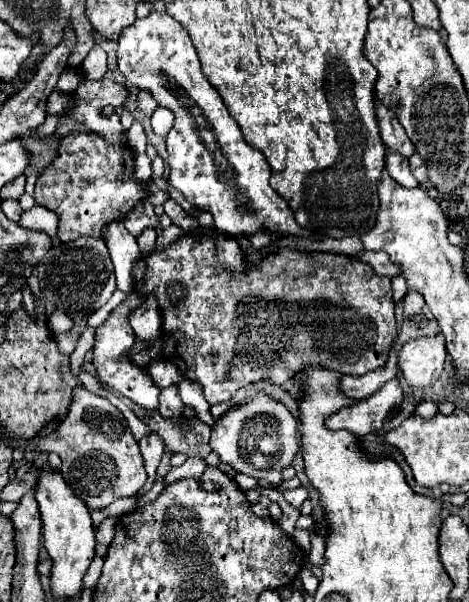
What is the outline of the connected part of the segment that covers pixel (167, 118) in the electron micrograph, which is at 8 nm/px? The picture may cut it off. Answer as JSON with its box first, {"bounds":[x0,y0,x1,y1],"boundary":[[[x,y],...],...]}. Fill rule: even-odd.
{"bounds":[152,109,174,137],"boundary":[[[156,109],[154,115],[152,115],[152,127],[154,127],[154,133],[160,135],[160,137],[166,137],[166,133],[170,133],[174,125],[174,115],[170,113],[170,109]]]}

